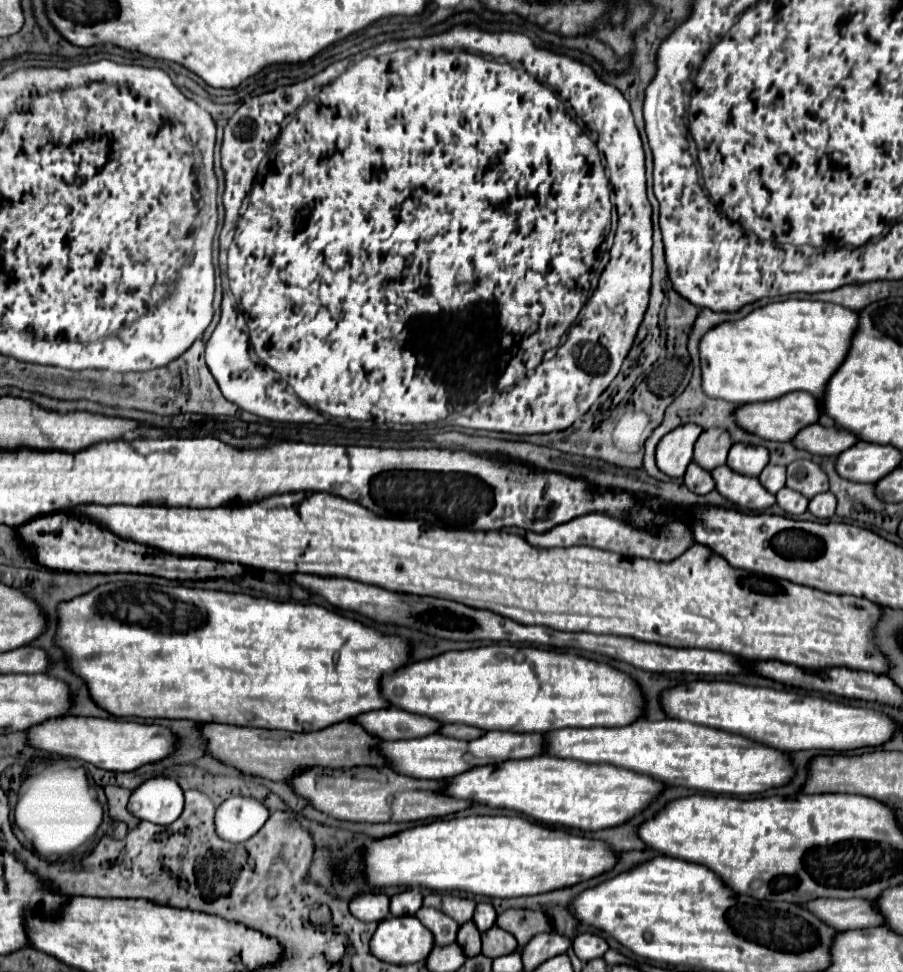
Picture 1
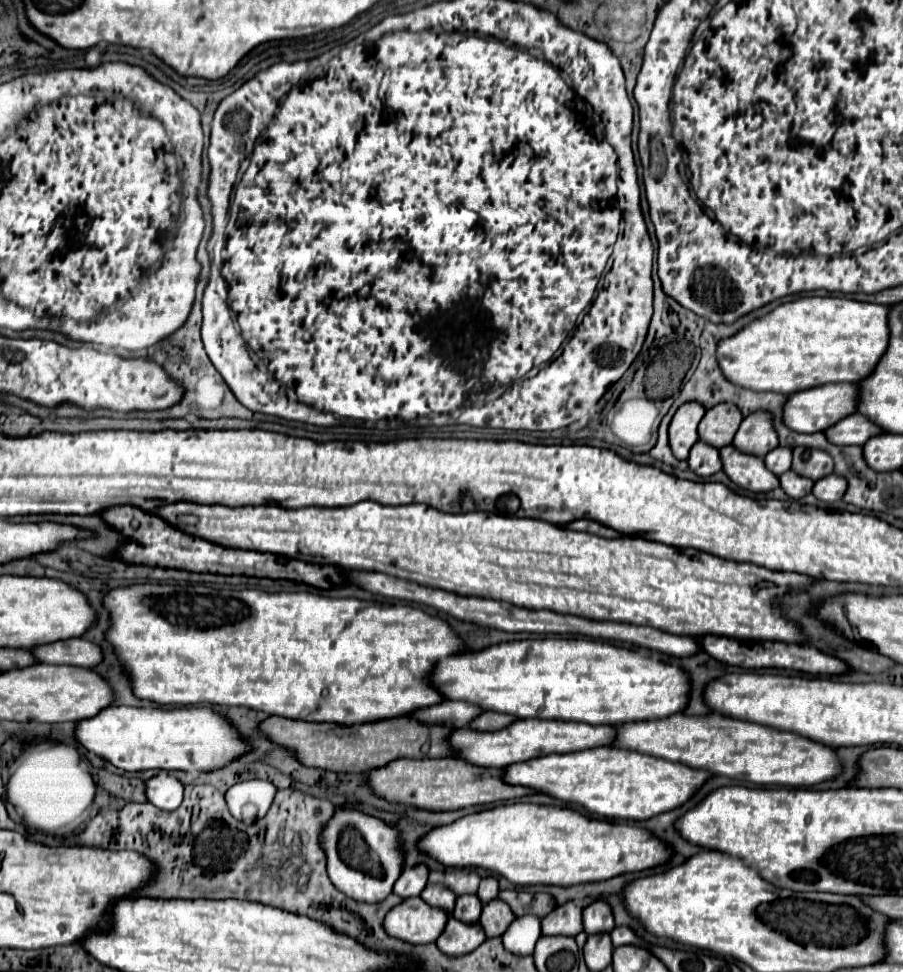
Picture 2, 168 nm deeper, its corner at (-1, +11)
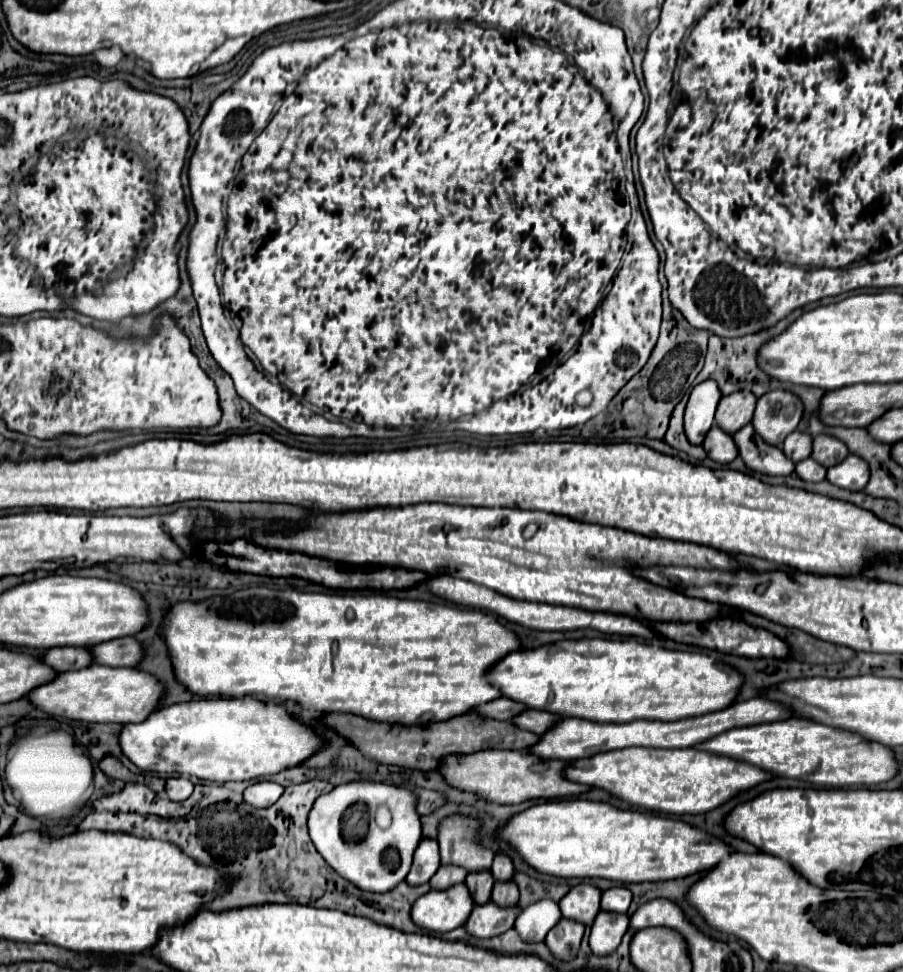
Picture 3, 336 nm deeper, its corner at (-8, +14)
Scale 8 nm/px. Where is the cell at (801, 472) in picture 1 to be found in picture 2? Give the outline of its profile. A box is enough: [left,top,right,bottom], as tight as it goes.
[791,447,833,481]

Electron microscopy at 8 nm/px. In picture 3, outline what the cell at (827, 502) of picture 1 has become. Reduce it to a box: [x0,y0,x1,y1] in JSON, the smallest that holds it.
[826,454,868,492]

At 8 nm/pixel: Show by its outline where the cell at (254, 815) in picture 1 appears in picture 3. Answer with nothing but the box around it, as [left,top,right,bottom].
[244,782,284,808]

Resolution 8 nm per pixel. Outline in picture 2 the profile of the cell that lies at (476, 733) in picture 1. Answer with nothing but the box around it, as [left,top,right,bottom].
[469,711,515,731]

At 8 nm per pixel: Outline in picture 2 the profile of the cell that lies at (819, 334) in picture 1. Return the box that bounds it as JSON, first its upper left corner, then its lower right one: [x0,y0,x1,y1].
[717,297,887,395]

